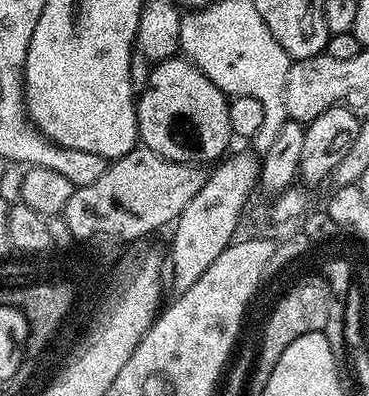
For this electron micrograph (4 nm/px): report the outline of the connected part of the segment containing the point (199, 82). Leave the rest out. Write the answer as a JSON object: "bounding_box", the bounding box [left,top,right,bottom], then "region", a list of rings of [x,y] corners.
{"bounding_box":[137,57,232,165],"region":[[[185,57],[166,59],[162,63],[153,64],[148,85],[137,96],[138,137],[141,146],[154,150],[172,162],[197,165],[213,164],[227,154],[226,146],[232,143],[230,126],[228,125],[228,97],[200,69]]]}

